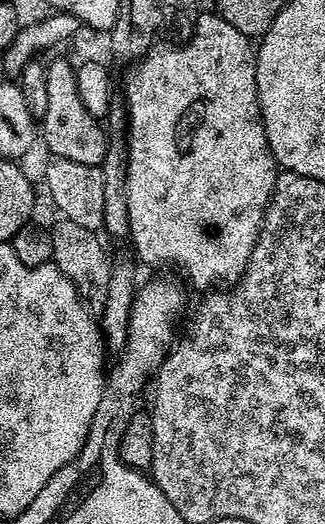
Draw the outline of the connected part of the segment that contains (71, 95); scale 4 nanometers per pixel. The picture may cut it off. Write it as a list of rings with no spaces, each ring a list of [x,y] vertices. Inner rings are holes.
[[[66,58],[49,61],[46,64],[46,77],[48,78],[48,110],[40,122],[40,140],[46,143],[46,148],[54,158],[68,158],[72,162],[84,162],[84,166],[101,165],[104,154],[108,151],[108,132],[100,125],[99,117],[88,114],[84,102],[80,102],[80,90],[76,90],[75,65]]]

